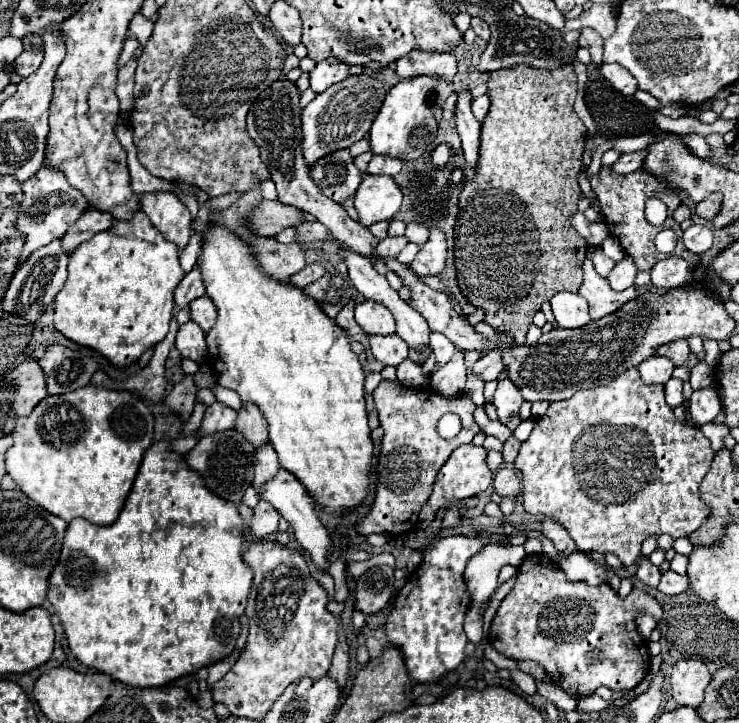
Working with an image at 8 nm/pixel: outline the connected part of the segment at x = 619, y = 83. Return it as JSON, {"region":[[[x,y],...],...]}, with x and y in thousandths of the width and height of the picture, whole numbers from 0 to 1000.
{"region":[[[816,90],[813,93],[813,101],[816,107],[835,123],[840,126],[843,131],[857,131],[862,126],[862,115],[859,109],[851,104],[848,95],[838,93],[838,90]]]}

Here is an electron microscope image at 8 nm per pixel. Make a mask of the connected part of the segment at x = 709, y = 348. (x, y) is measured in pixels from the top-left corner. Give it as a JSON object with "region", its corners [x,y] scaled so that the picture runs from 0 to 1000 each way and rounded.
{"region":[[[951,467],[955,502],[962,508],[969,508],[977,492],[977,487],[972,480],[972,473],[966,469]]]}

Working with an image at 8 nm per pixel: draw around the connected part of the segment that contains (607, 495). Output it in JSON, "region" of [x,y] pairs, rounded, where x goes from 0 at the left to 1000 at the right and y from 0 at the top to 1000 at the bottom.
{"region":[[[854,508],[851,513],[840,516],[838,521],[832,521],[824,533],[819,535],[805,535],[805,538],[792,538],[792,541],[781,541],[775,549],[762,552],[762,555],[751,555],[743,560],[740,571],[735,577],[729,577],[724,582],[724,591],[716,602],[713,610],[705,613],[702,629],[697,635],[697,646],[705,654],[705,668],[708,668],[708,701],[710,707],[721,710],[721,712],[737,712],[746,715],[748,721],[759,723],[767,737],[773,740],[773,746],[778,748],[778,757],[789,765],[832,765],[838,770],[838,776],[843,776],[846,781],[854,781],[865,762],[867,762],[867,751],[873,748],[873,743],[878,740],[894,740],[894,737],[905,737],[908,743],[930,743],[935,734],[946,732],[951,723],[957,723],[957,718],[962,715],[962,701],[954,698],[954,693],[949,690],[946,682],[946,671],[951,665],[951,660],[957,657],[962,640],[965,640],[965,621],[959,607],[949,599],[946,591],[938,591],[935,585],[919,585],[911,577],[911,566],[900,557],[900,541],[897,535],[881,535],[873,533],[865,524],[865,513],[859,508]]]}

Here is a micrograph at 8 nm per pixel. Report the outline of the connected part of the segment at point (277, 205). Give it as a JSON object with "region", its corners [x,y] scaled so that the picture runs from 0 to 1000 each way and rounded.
{"region":[[[356,278],[340,297],[340,314],[350,325],[372,325],[388,314],[402,314],[413,306],[413,295],[380,278]]]}

